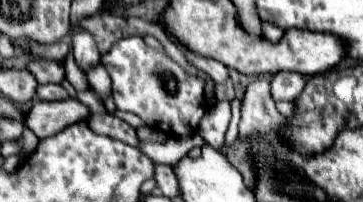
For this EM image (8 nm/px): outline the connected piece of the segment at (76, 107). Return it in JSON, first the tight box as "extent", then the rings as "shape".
{"extent":[25,98,89,138],"shape":[[[77,98],[61,102],[35,102],[25,118],[25,126],[35,132],[37,138],[47,138],[65,130],[69,124],[83,122],[87,116],[89,108]]]}

